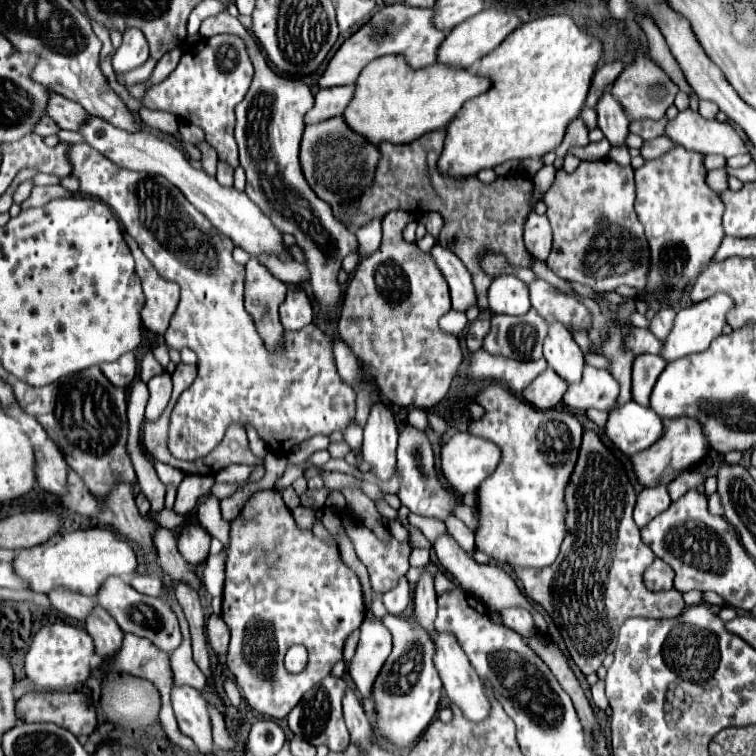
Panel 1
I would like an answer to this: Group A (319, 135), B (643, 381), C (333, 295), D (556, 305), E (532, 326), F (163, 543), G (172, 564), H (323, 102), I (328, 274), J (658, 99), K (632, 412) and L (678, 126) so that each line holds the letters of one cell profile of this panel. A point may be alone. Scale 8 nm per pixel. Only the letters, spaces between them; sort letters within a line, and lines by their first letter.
A
B
C I
D
E
F G
H
J
K
L

